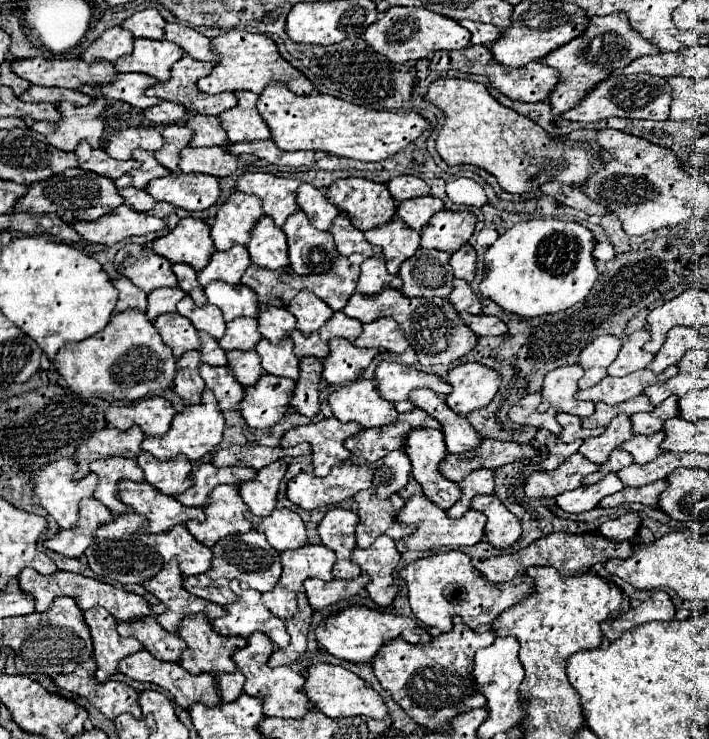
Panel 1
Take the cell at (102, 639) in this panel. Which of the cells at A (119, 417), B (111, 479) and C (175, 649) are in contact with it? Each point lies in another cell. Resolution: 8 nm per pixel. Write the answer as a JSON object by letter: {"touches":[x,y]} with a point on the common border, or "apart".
{"A":"apart","B":"apart","C":{"touches":[129,636]}}

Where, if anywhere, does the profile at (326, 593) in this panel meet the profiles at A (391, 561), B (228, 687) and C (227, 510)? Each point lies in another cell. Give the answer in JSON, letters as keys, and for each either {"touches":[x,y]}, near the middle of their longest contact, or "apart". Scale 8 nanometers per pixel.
{"A":{"touches":[369,578]},"B":"apart","C":"apart"}

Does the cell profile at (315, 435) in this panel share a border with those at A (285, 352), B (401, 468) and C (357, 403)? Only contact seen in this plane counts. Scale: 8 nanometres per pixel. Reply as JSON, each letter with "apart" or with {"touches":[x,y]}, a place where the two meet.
{"A":"apart","B":{"touches":[331,468]},"C":{"touches":[349,422]}}

